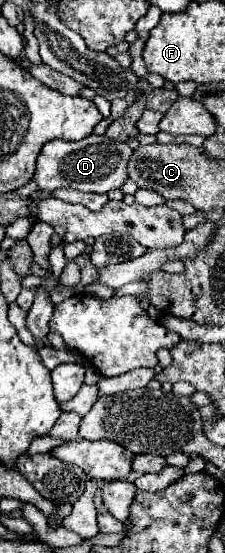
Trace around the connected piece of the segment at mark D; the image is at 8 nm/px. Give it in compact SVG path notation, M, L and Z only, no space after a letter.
M89 135L81 141L61 141L53 139L45 143L39 157L33 181L41 191L53 191L59 187L77 189L81 193L107 193L121 187L127 179L127 159L131 157L131 147L123 141L107 139L105 135Z

